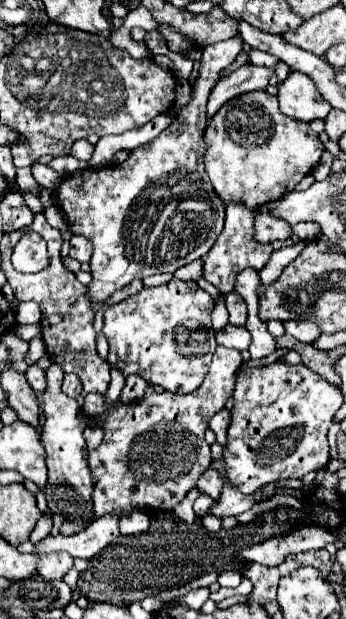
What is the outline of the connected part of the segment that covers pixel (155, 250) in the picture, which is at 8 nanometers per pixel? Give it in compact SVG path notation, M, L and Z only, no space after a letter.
M239 33L227 41L217 45L209 45L203 49L201 57L201 73L193 85L191 103L177 115L177 119L151 143L141 145L131 151L129 159L121 165L109 163L103 167L89 167L81 173L79 189L75 189L75 173L67 175L57 187L57 205L65 211L71 233L83 235L93 243L91 257L91 275L93 283L89 285L89 297L93 301L93 311L99 309L99 303L105 301L115 289L123 289L133 279L145 279L161 273L175 273L179 267L203 257L211 245L217 241L223 219L225 205L217 197L205 167L203 167L203 133L205 133L205 101L209 91L219 81L219 71L231 65L243 51L243 39Z

